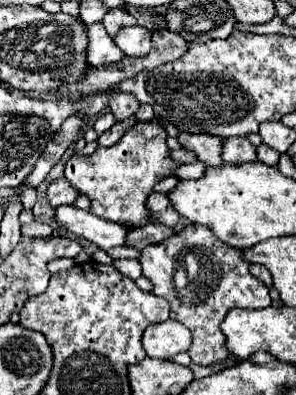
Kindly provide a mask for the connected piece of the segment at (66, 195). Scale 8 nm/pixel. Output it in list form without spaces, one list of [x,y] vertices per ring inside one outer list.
[[[65,177],[55,179],[55,181],[49,185],[49,189],[47,189],[47,199],[49,199],[49,203],[51,203],[53,207],[71,205],[79,195],[81,195],[81,193],[79,193],[75,187],[71,187],[71,185],[65,181]]]

